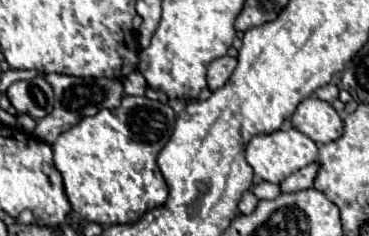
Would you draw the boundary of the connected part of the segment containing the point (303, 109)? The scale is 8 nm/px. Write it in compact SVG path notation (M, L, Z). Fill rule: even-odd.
M315 96L305 98L291 116L293 128L309 136L315 144L327 144L343 134L343 120L335 108Z

